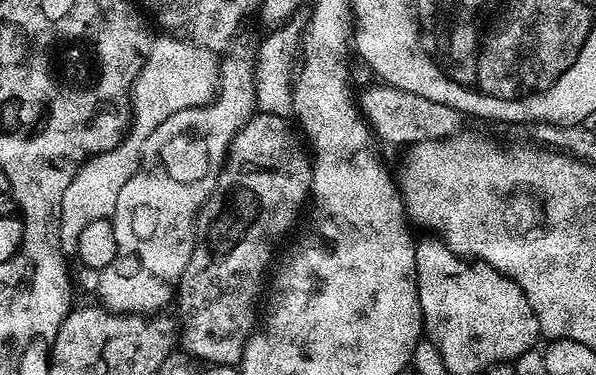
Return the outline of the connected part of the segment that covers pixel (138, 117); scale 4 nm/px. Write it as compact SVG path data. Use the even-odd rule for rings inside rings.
M163 36L154 43L151 53L143 60L139 79L133 91L133 123L124 139L112 150L94 154L83 163L83 167L73 176L61 204L63 221L64 251L74 251L77 236L81 236L93 220L110 218L117 208L117 192L121 184L129 181L139 167L139 157L143 154L143 145L161 123L173 116L173 112L188 110L194 106L205 106L213 102L219 89L220 59L216 51L203 46L194 46L182 38ZM216 58L216 59L215 59Z

